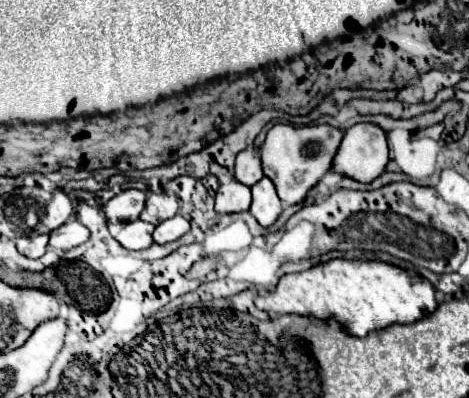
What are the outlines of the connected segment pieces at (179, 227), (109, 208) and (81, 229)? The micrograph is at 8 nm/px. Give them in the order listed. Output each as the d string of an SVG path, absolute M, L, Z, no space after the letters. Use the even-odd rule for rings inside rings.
M178 213L178 215L174 215L172 219L166 219L164 223L156 225L154 243L164 245L164 243L170 243L170 241L176 241L176 239L180 239L184 233L188 233L188 229L190 229L190 223Z
M128 189L128 191L118 193L104 205L108 223L136 221L140 211L144 209L144 199L146 199L146 193L138 191L138 189Z
M70 217L68 223L64 223L62 227L50 233L48 245L54 249L72 249L82 245L88 239L88 235L90 235L88 229L82 223L78 223L74 217Z

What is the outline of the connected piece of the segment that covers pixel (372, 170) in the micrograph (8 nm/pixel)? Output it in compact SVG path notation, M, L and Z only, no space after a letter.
M358 123L344 133L344 139L332 161L332 171L360 183L370 183L384 173L386 163L386 133L372 123Z

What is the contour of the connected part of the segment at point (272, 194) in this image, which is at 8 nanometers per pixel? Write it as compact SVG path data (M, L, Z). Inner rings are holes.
M260 179L252 187L252 207L250 213L262 227L270 227L282 213L282 203L276 199L276 189L270 179Z

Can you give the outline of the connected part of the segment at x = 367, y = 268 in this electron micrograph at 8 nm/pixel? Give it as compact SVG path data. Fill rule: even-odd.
M332 259L324 265L316 265L308 271L302 273L292 273L292 275L284 275L278 283L278 287L266 295L266 297L258 297L256 299L256 307L268 311L268 313L276 313L276 315L308 315L308 317L316 317L316 319L334 319L336 323L340 323L340 327L354 337L364 337L370 331L380 331L386 329L390 325L408 325L408 323L416 323L420 319L424 319L426 315L434 313L438 307L436 301L436 291L434 287L422 279L420 275L412 273L412 271L402 271L394 265L382 263L382 261L348 261L348 259Z

